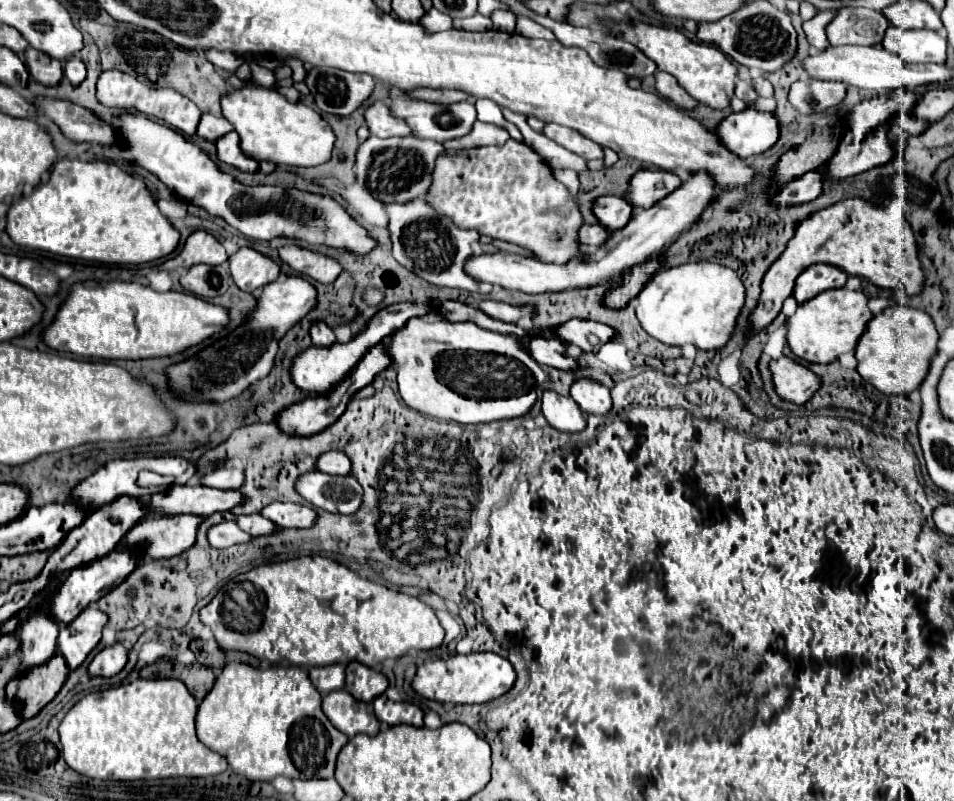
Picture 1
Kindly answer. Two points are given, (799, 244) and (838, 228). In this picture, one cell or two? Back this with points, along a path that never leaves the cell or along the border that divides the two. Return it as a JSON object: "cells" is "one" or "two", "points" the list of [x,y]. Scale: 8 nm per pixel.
{"cells":"one","points":[[820,238]]}

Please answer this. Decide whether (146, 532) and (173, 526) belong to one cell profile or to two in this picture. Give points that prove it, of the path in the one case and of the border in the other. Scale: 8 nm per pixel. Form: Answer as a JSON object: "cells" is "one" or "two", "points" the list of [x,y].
{"cells":"one","points":[[159,527]]}

